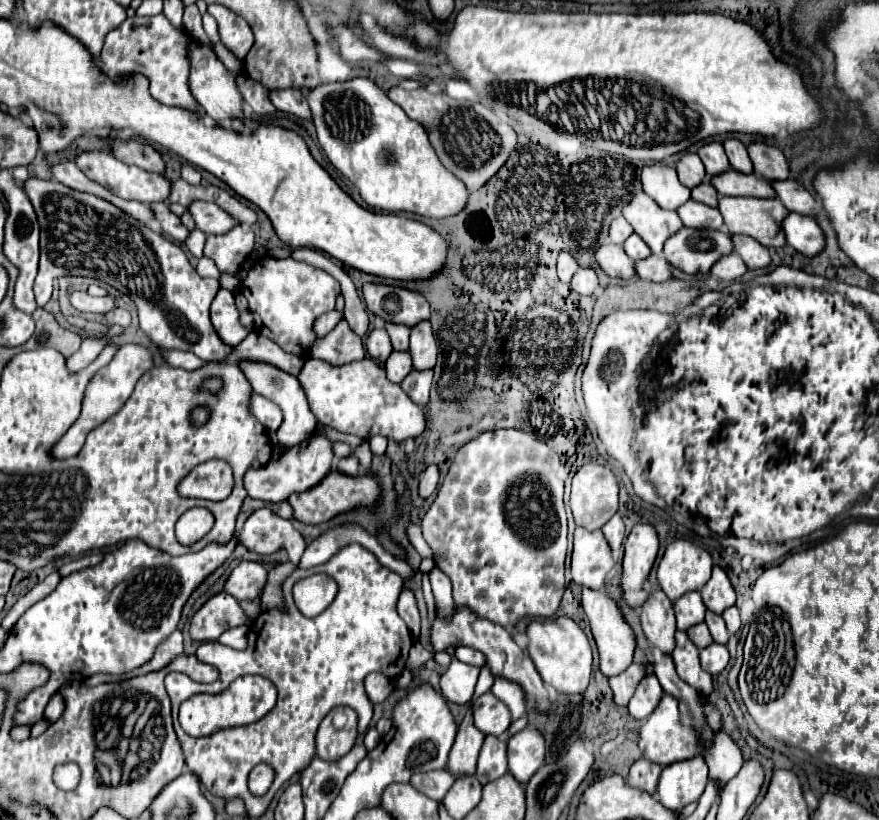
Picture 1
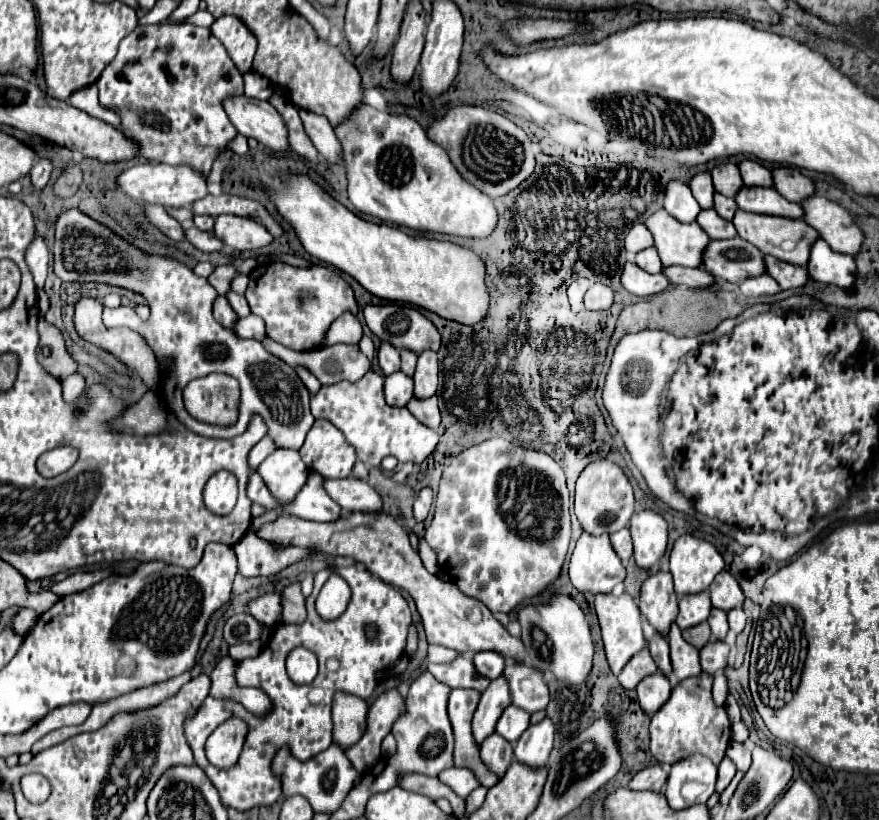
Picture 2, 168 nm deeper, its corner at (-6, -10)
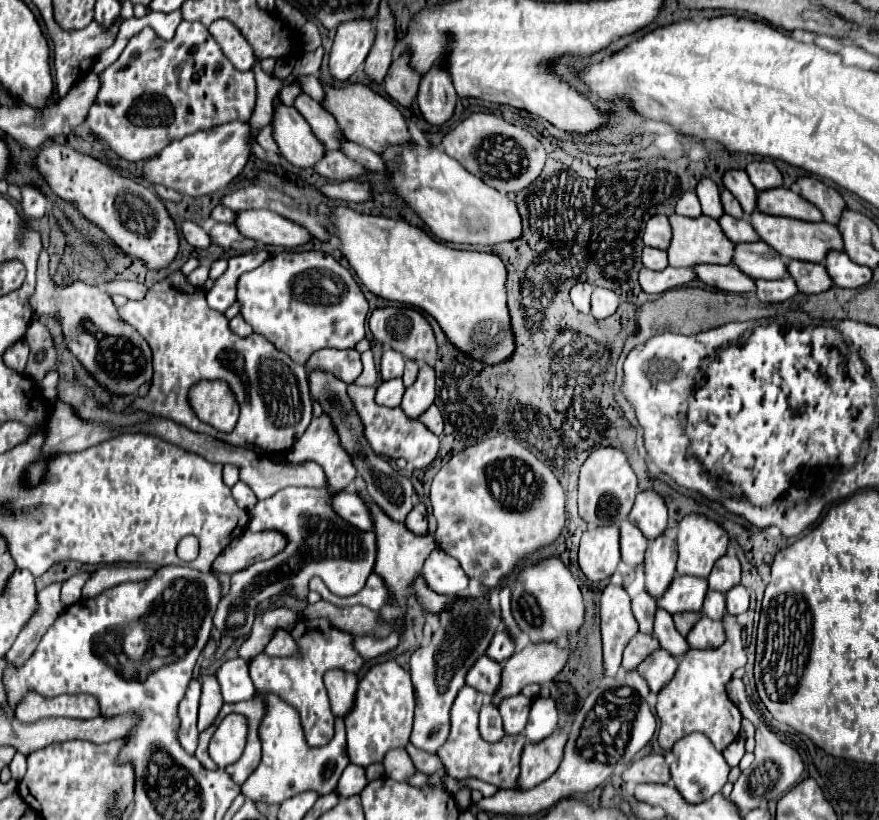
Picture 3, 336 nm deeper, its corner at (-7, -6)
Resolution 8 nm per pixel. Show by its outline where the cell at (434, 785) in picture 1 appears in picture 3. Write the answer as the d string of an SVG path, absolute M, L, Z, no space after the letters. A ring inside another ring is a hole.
M395 748L395 752L387 752L385 772L389 778L399 780L399 782L405 782L415 772L415 766L413 766L409 754L405 752L405 748Z

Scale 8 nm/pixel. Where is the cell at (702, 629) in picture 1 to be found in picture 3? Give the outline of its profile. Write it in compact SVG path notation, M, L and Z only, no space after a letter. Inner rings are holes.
M681 612L681 614L673 614L673 622L677 632L681 632L681 636L687 636L687 632L693 628L693 624L699 620L699 612Z

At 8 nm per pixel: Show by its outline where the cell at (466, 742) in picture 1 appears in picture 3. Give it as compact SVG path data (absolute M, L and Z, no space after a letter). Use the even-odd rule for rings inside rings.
M529 642L507 660L499 692L491 702L497 706L503 698L519 694L527 684L547 684L549 680L555 680L555 676L565 668L569 654L569 648L559 648L557 644Z

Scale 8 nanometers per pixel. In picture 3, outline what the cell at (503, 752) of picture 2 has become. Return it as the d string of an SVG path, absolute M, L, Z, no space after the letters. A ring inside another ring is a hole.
M485 702L481 706L481 712L479 712L479 732L481 732L483 740L489 740L489 742L497 742L497 740L501 740L505 736L499 710L491 702Z

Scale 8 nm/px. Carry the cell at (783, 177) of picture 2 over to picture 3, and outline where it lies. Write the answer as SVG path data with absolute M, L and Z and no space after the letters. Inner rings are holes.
M799 178L797 184L801 186L801 196L813 202L823 212L825 222L837 224L841 220L841 214L847 210L847 204L837 190L825 186L815 178Z

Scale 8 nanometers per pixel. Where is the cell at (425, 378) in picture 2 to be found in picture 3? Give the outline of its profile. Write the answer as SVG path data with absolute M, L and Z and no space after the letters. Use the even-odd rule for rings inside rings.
M427 364L421 366L417 382L409 386L403 394L399 408L403 408L407 418L419 418L435 400L435 370Z

